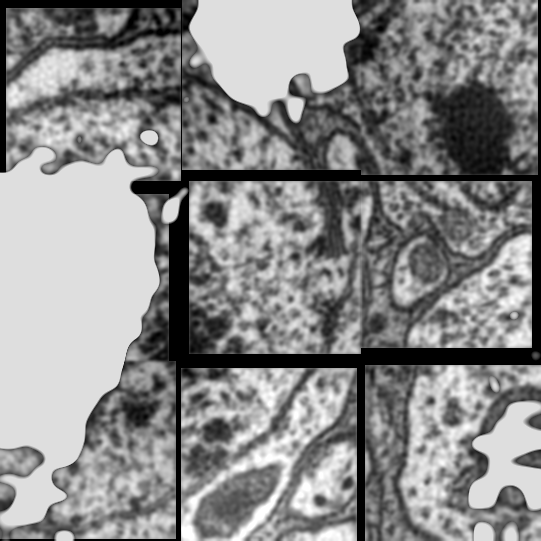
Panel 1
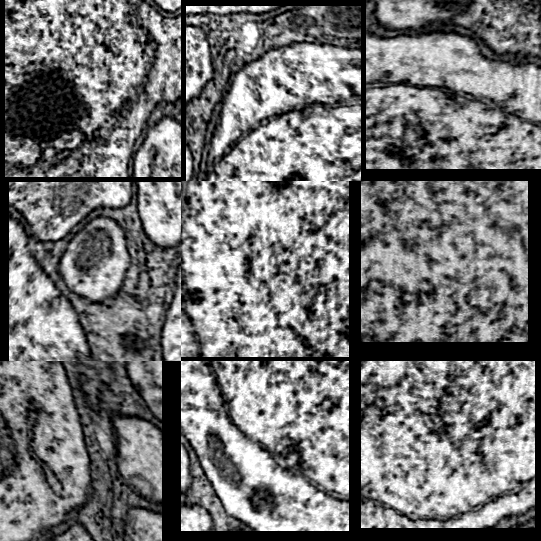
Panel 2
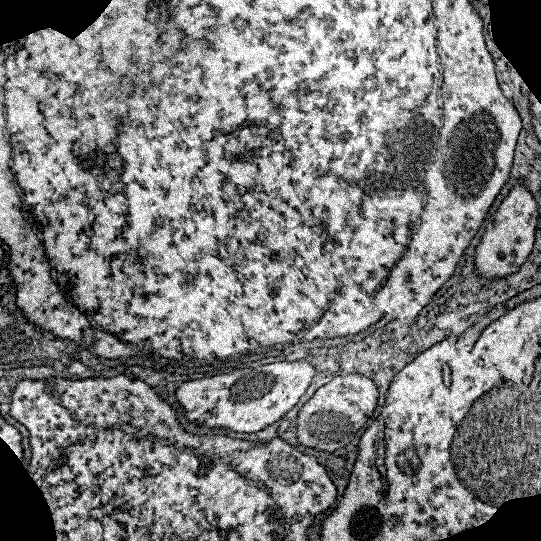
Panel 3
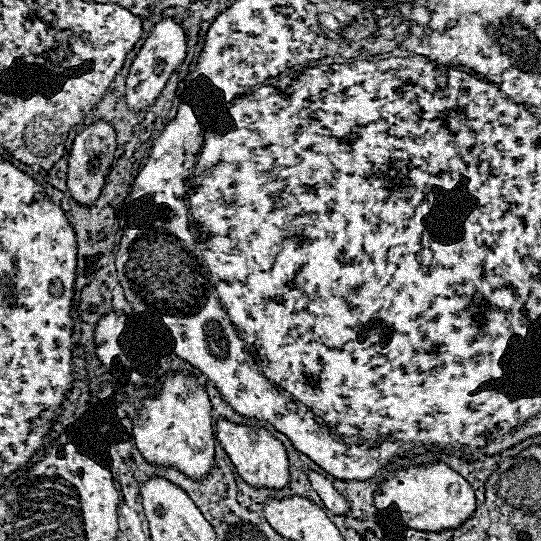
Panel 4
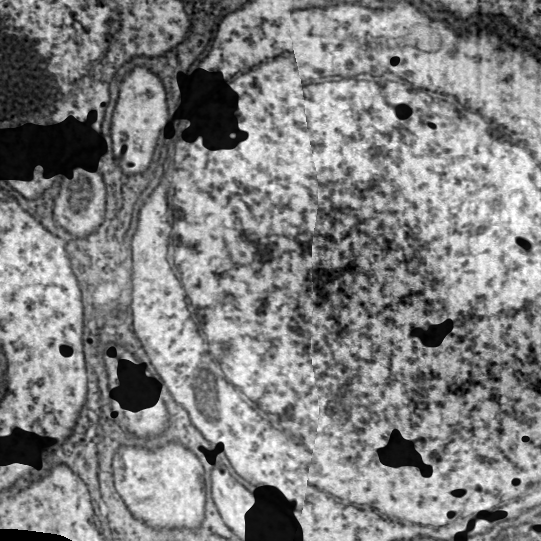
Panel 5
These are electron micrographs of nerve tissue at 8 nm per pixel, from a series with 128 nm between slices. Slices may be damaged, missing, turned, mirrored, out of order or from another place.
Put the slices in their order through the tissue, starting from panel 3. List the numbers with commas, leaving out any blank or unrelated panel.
3, 1, 2, 5, 4

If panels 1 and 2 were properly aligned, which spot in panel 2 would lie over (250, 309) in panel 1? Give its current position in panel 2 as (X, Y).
(283, 319)

